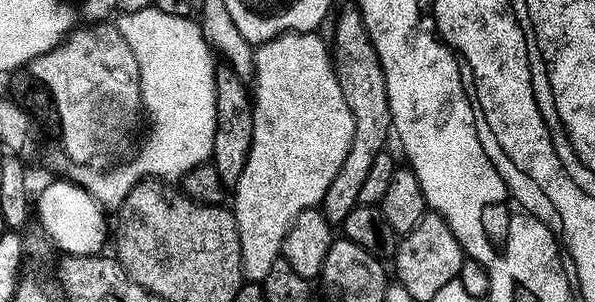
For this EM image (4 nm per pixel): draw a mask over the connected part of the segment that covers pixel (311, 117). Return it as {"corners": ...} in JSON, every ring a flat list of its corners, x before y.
{"corners":[[317,32,309,33,282,33,263,45,257,46,254,52,254,85,252,81,252,104,254,106,254,126,252,127,252,147,248,155,241,162,242,170,238,173,238,186,232,189,232,212,236,219,236,227,240,235,240,259,242,260,242,275,247,282,262,283,272,268,272,263,282,256,282,244,284,235,292,227,296,215,313,210,321,206,324,199,324,191,328,191,328,183,336,179,336,171,340,171,340,163,344,163,344,155,348,155,348,147,352,147,352,111,348,111,348,103,344,103,344,91,340,91,340,83,334,74,334,63,331,50,318,38]]}

